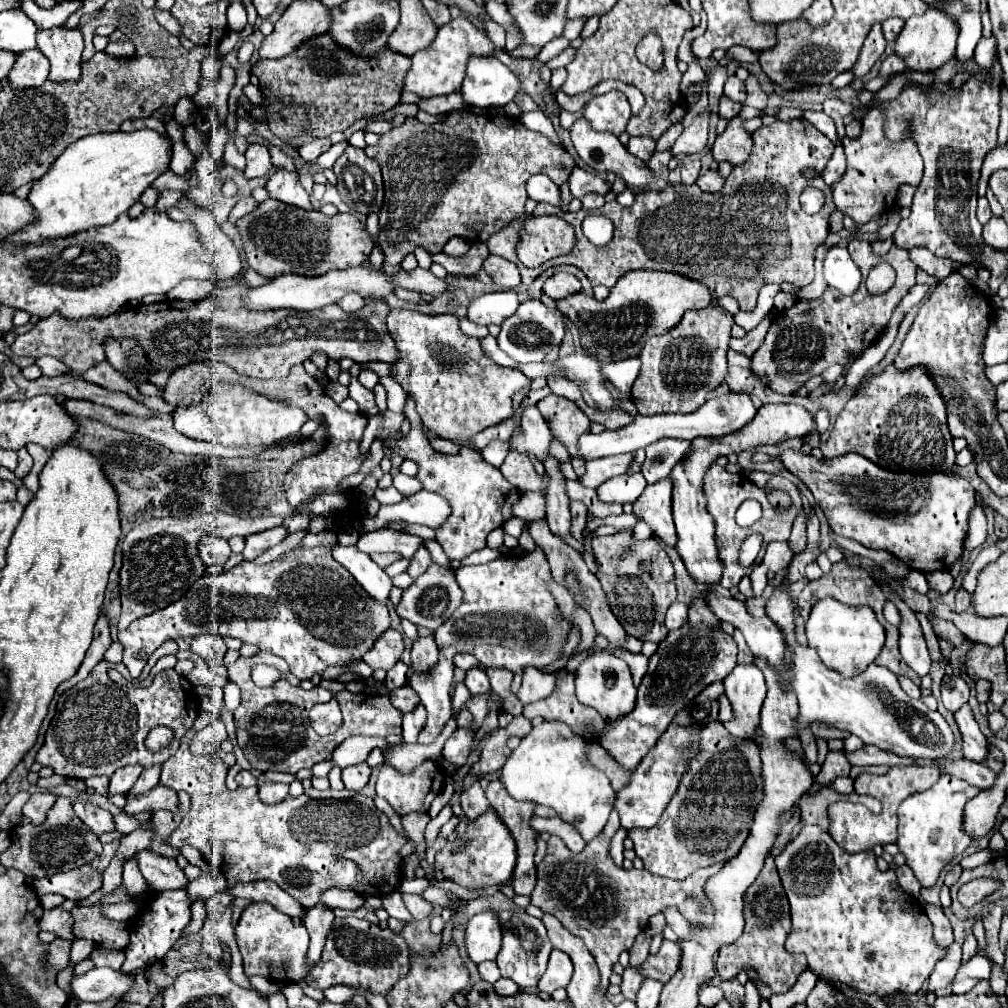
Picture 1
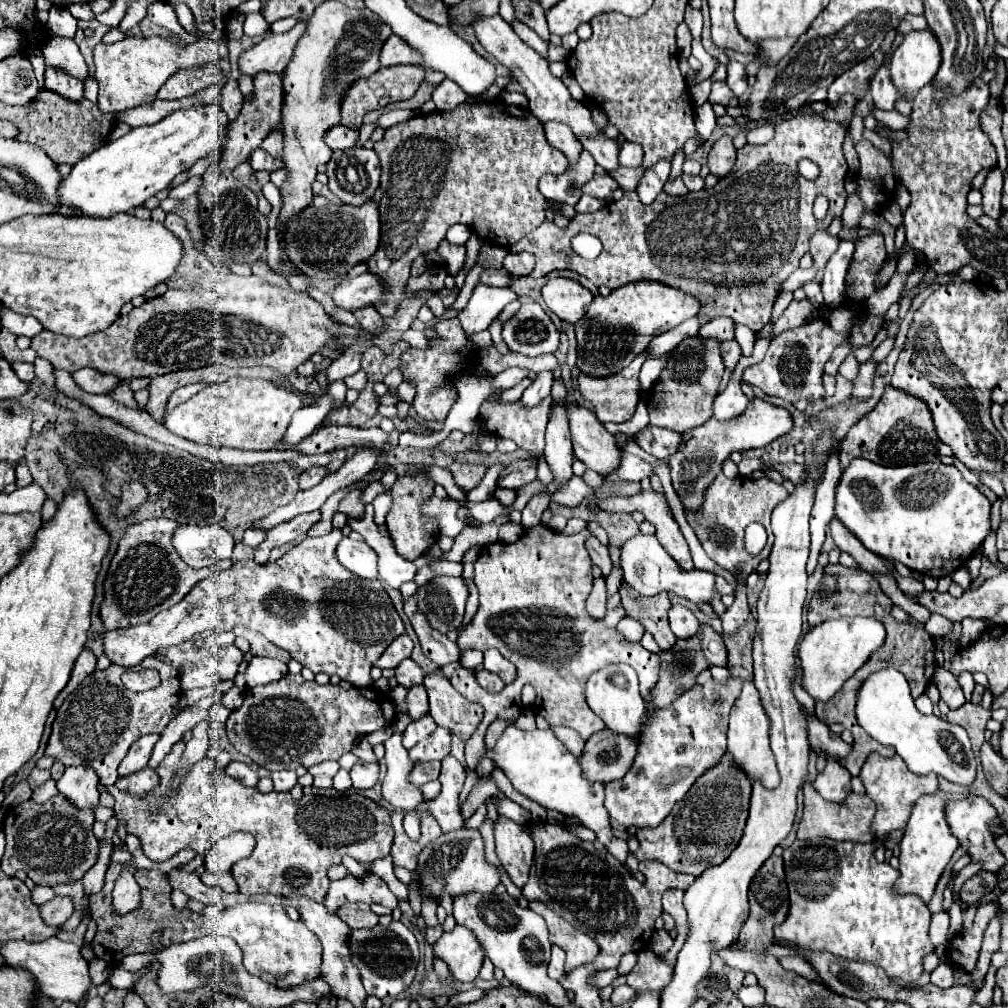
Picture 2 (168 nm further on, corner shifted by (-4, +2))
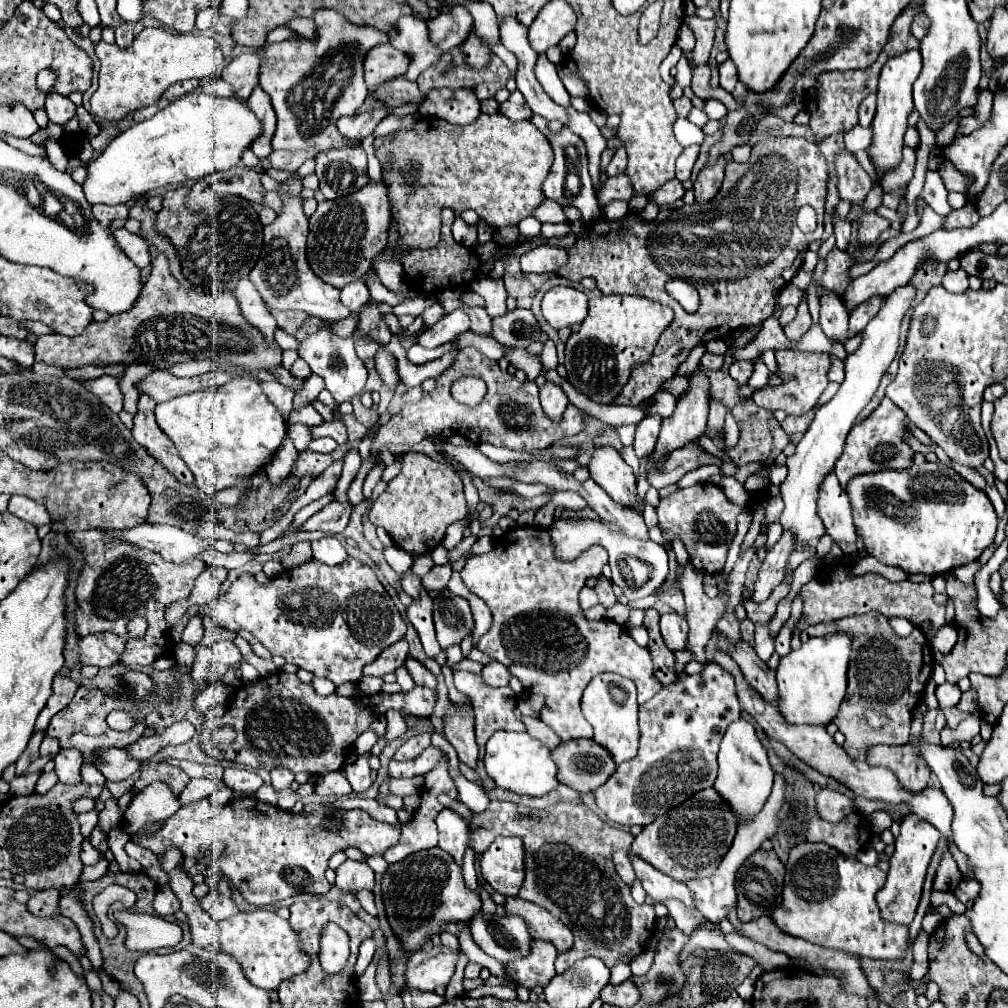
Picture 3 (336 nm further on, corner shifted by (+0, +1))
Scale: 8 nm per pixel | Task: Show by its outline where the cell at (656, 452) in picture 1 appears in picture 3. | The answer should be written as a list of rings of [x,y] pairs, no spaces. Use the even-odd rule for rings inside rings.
[[[647,415],[643,421],[639,421],[637,431],[635,431],[635,443],[633,443],[637,457],[653,453],[655,439],[659,437],[659,429],[661,429],[661,417],[659,415]]]

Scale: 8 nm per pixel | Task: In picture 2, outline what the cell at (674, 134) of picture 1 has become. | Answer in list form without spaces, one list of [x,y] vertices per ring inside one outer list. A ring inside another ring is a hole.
[[[619,166],[615,172],[609,172],[617,182],[619,182],[619,186],[625,190],[625,192],[629,192],[629,190],[635,190],[637,188],[637,184],[639,184],[639,180],[641,180],[641,176],[645,174],[645,170],[639,166],[639,168],[625,168],[625,166]]]

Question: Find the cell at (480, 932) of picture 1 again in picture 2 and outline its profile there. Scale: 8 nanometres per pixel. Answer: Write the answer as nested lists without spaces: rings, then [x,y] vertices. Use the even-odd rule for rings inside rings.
[[[459,924],[441,936],[433,950],[435,956],[447,962],[453,976],[461,982],[473,982],[485,960],[485,952],[477,936],[467,926]]]

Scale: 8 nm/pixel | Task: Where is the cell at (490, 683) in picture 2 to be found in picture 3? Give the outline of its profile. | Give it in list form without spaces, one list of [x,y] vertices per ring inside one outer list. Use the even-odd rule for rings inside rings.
[[[491,661],[489,665],[485,665],[481,675],[487,681],[487,685],[491,685],[491,687],[505,687],[505,685],[509,685],[509,679],[511,679],[509,669],[499,661]]]

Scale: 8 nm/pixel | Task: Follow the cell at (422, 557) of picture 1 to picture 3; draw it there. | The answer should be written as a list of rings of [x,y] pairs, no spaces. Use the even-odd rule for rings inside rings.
[[[435,565],[425,577],[423,577],[423,585],[427,587],[427,591],[441,591],[447,589],[447,583],[451,579],[451,565]]]

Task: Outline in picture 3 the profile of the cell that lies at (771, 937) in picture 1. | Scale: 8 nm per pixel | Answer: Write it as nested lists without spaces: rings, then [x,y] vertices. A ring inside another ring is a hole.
[[[755,851],[751,857],[745,859],[745,863],[737,869],[735,875],[735,889],[737,889],[737,915],[741,921],[751,921],[761,915],[771,915],[775,907],[781,905],[781,893],[783,893],[783,875],[785,867],[777,859],[775,851]]]

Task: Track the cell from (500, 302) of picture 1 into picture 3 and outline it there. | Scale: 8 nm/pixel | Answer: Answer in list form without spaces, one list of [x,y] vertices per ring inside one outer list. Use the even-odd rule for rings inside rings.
[[[455,311],[455,313],[449,313],[445,315],[443,319],[439,319],[439,323],[435,323],[433,327],[429,327],[427,331],[423,331],[419,335],[419,345],[427,347],[427,349],[433,349],[433,347],[439,347],[443,343],[449,343],[453,341],[457,335],[469,331],[469,317],[467,313],[463,311]]]

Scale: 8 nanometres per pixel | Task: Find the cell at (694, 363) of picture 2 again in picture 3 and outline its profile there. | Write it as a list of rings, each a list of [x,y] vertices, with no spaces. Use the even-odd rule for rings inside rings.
[[[693,375],[687,393],[677,401],[673,417],[663,419],[661,433],[655,443],[653,457],[663,459],[667,453],[681,449],[683,445],[701,437],[707,425],[709,413],[709,381],[705,375]]]

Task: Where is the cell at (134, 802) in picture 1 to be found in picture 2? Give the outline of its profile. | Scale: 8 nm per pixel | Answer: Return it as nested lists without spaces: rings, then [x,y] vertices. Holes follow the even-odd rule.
[[[143,768],[141,772],[135,772],[135,776],[119,778],[115,782],[115,786],[121,792],[129,792],[129,794],[133,794],[137,798],[145,798],[145,796],[149,796],[159,786],[159,776],[151,768]]]

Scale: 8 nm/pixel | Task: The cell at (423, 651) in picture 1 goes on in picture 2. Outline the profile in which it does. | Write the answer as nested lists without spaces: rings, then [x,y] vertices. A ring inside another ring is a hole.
[[[441,670],[429,672],[423,680],[423,686],[429,696],[429,712],[433,720],[451,728],[451,734],[459,736],[461,740],[467,740],[483,716],[479,704],[467,704],[467,700],[459,696],[459,692],[451,686]]]

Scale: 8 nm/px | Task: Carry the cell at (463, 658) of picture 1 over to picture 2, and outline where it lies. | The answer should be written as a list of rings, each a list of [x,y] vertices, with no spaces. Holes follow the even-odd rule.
[[[417,612],[411,618],[411,624],[413,624],[413,630],[415,630],[417,638],[419,638],[421,648],[423,648],[423,654],[429,660],[433,660],[439,666],[459,662],[459,658],[461,658],[459,646],[455,642],[451,642],[445,634],[435,632],[433,628],[429,628],[429,624],[427,624],[427,620],[425,620],[425,616],[421,612]]]

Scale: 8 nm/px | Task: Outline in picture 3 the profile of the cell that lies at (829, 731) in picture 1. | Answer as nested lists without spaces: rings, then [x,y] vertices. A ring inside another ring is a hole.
[[[865,613],[861,617],[847,617],[847,619],[839,619],[833,623],[823,623],[823,625],[813,625],[811,629],[805,629],[801,633],[801,641],[809,641],[811,637],[825,637],[831,633],[847,633],[853,639],[853,647],[851,647],[851,659],[849,659],[849,669],[847,669],[847,693],[843,699],[843,705],[839,709],[839,717],[835,717],[835,725],[839,727],[839,731],[845,735],[845,743],[843,749],[851,759],[857,761],[865,761],[867,759],[867,751],[873,745],[905,745],[909,743],[909,725],[911,725],[911,717],[915,713],[915,707],[921,703],[923,699],[923,689],[925,683],[931,679],[933,673],[933,651],[929,655],[929,641],[925,639],[925,635],[919,629],[913,629],[913,633],[909,637],[899,637],[893,633],[887,617],[883,617],[881,613]],[[873,709],[879,711],[887,717],[887,723],[881,729],[871,729],[865,721],[865,711]]]

